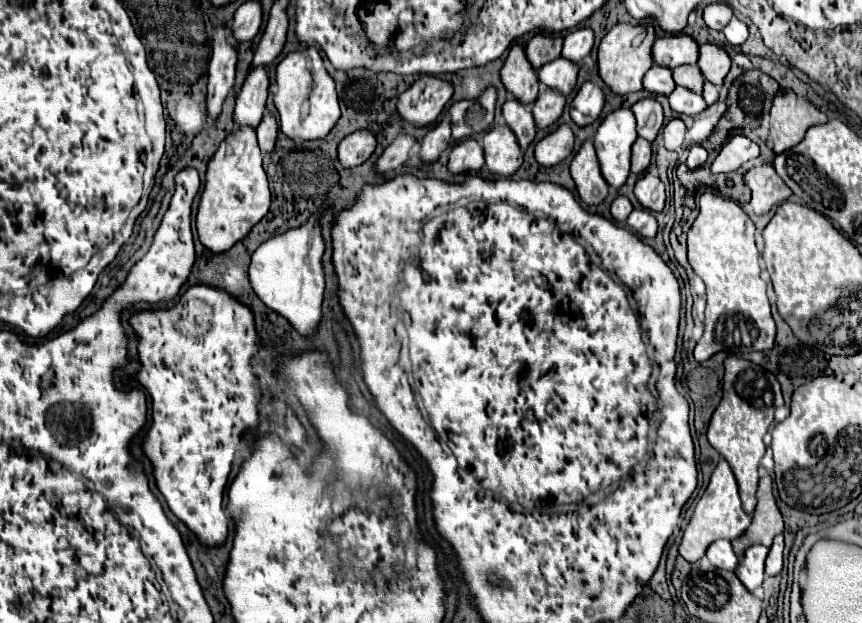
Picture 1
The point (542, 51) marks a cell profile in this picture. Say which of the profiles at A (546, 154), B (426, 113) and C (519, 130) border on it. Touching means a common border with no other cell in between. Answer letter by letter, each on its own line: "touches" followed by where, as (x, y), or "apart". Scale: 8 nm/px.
A: apart
B: apart
C: apart

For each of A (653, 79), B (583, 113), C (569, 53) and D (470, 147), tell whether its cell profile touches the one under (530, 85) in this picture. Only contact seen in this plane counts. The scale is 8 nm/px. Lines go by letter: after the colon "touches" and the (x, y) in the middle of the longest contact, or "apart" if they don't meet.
A: apart
B: apart
C: apart
D: apart

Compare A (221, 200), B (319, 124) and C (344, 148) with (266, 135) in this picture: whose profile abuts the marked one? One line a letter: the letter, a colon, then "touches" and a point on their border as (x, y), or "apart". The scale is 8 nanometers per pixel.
A: touches (257, 142)
B: touches (276, 121)
C: apart

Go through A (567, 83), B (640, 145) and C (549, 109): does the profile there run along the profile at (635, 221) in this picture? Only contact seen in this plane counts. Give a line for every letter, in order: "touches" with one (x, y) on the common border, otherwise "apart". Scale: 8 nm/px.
A: apart
B: apart
C: apart

